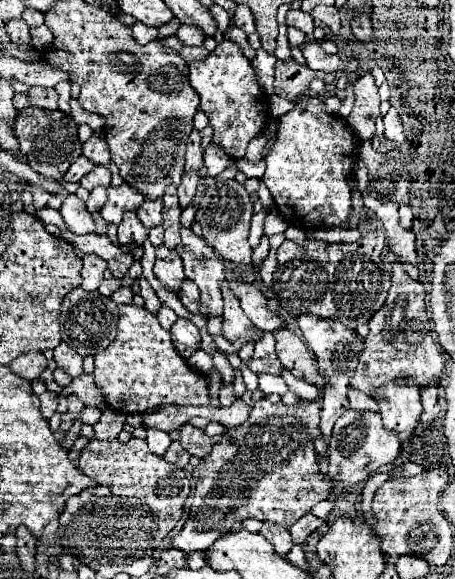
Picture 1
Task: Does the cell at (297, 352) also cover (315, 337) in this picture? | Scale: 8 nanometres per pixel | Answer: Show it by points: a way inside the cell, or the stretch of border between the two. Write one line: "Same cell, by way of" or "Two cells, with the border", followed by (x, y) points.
Two cells, with the border (296, 330), (301, 334), (309, 350), (313, 352), (314, 359), (317, 359), (320, 371), (325, 377), (325, 385), (321, 388)

